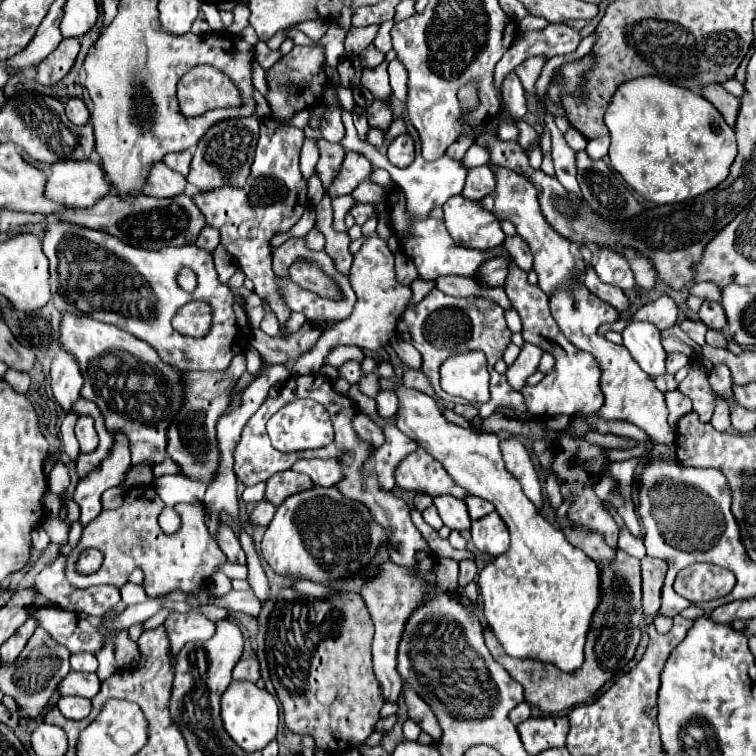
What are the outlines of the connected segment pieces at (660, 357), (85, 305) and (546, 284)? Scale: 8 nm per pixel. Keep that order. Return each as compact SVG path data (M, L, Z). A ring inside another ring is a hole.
M630 320L630 324L622 332L622 338L630 356L652 380L664 376L666 350L660 344L660 330L654 324Z
M56 218L48 220L42 244L44 254L50 260L52 302L60 312L92 316L98 322L114 324L120 330L146 340L158 350L164 362L170 362L178 370L226 370L230 360L244 350L242 342L246 344L248 338L246 312L236 304L232 290L220 284L208 250L198 248L196 244L180 248L168 246L162 250L134 248L106 232ZM182 266L188 266L198 278L192 294L176 284L176 274ZM200 298L214 308L212 330L204 338L178 334L170 324L172 316L180 306L184 306L184 302Z
M492 166L492 170L498 180L496 188L512 188L514 192L492 192L492 194L488 194L488 198L482 200L482 206L492 210L492 214L498 220L510 220L516 226L516 232L528 242L528 246L534 254L534 270L538 274L538 286L546 294L552 294L552 290L556 290L558 286L570 282L572 278L578 278L580 272L578 272L576 260L570 252L570 240L560 236L542 216L538 198L536 198L536 188L532 188L534 184L512 170L504 170L504 168L496 168L496 166Z

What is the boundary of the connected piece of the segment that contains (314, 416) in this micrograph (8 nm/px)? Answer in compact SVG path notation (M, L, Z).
M296 398L288 402L284 408L280 408L270 420L268 420L268 436L272 440L272 446L280 452L296 452L296 450L308 450L308 448L322 448L334 440L334 428L330 422L330 414L314 400L308 398Z

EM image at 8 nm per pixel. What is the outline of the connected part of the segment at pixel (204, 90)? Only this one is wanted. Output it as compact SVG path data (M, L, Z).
M194 66L178 82L180 110L186 116L204 114L212 108L242 106L242 96L236 84L214 66Z

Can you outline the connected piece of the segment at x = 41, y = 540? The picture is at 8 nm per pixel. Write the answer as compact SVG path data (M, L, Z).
M38 526L38 528L32 532L32 542L34 542L34 550L38 550L38 552L42 552L42 550L48 548L50 540L48 540L48 534L44 532L42 526Z

